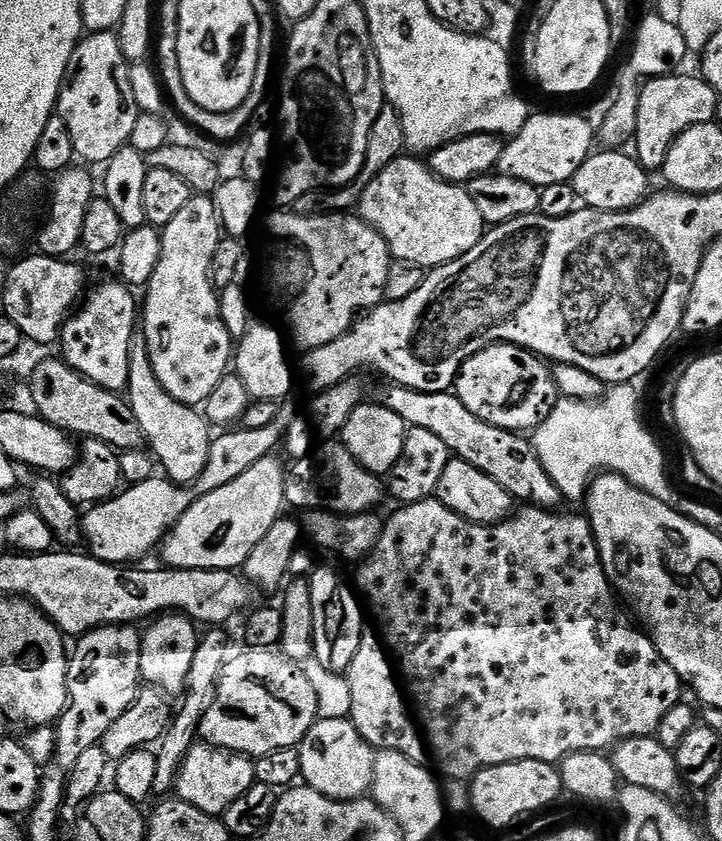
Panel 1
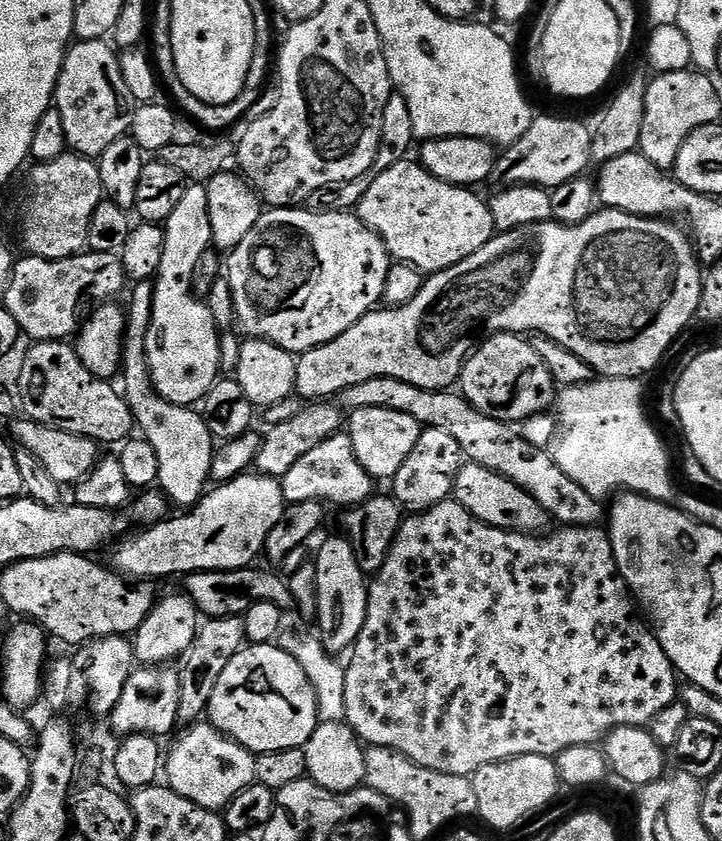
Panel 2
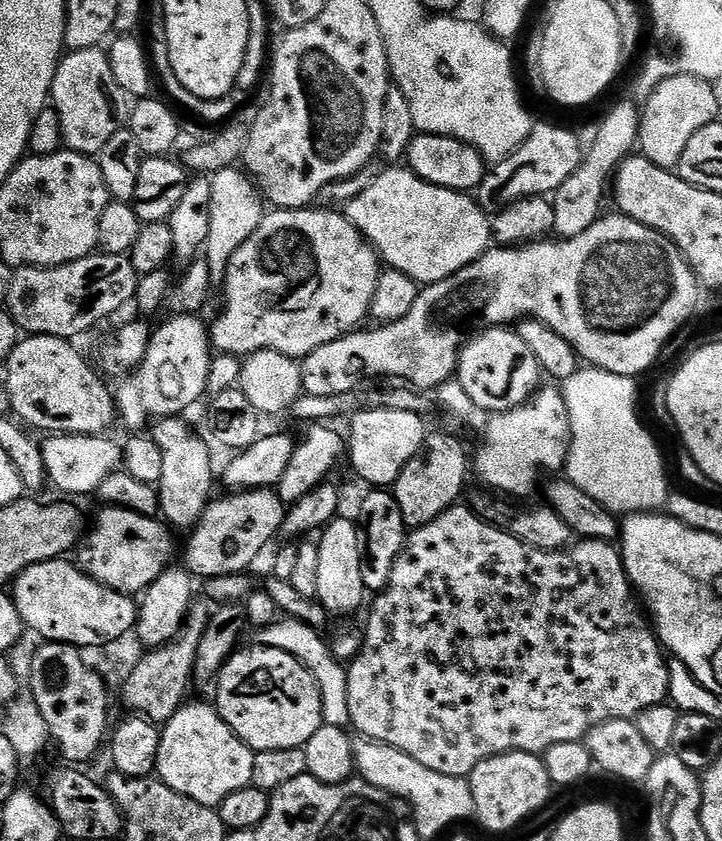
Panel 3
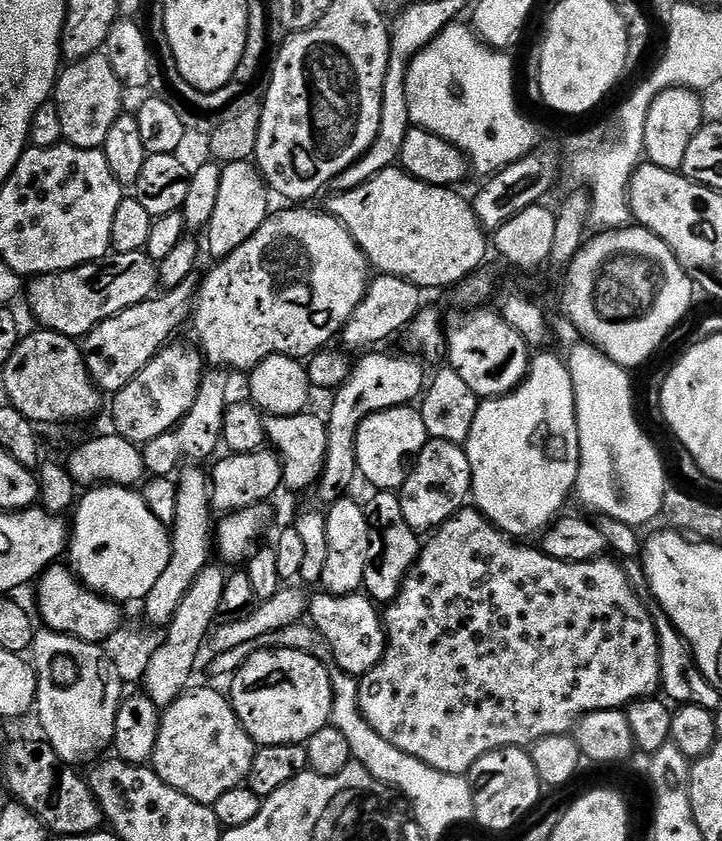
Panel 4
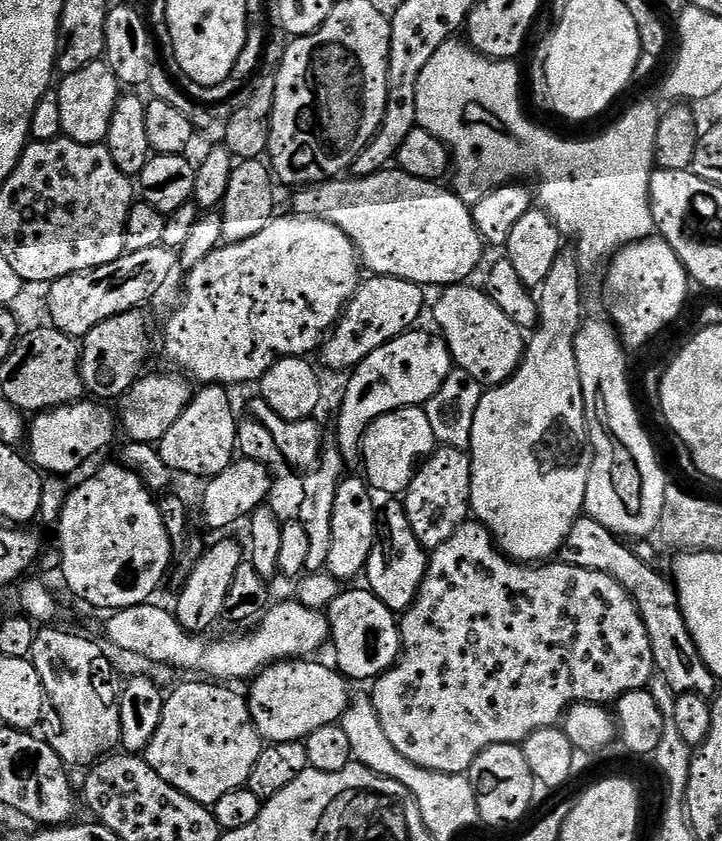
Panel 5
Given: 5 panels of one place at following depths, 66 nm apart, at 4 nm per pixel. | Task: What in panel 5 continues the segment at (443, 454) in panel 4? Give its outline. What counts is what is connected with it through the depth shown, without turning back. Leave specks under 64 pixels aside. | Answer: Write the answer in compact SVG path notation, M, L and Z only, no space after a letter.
M440 446L429 451L412 475L410 486L402 494L402 507L410 530L425 549L437 548L457 525L469 519L468 482L471 473L469 457L461 449Z

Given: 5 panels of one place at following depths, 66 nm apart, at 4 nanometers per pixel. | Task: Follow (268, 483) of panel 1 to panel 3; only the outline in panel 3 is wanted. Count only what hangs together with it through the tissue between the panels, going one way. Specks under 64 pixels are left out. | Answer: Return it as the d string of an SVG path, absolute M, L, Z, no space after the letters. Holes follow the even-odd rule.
M253 488L251 490L236 490L231 494L224 494L219 498L213 499L204 512L204 517L196 523L196 527L191 529L188 540L188 561L186 567L189 572L197 577L205 576L225 576L235 572L247 573L248 567L260 556L260 551L271 542L277 539L280 527L284 521L286 505L275 491L267 488ZM104 506L101 509L96 516L96 525L93 528L91 525L79 549L79 563L89 576L106 586L125 594L143 593L173 563L173 533L167 523L156 521L148 514L133 512L131 508Z

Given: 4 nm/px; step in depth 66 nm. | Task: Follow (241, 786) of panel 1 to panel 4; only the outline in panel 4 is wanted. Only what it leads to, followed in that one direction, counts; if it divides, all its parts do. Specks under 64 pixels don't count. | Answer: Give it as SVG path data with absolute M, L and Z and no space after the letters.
M194 688L185 690L163 709L150 767L174 790L211 806L226 790L239 788L247 781L258 745L242 726L225 693L223 696L212 688Z

